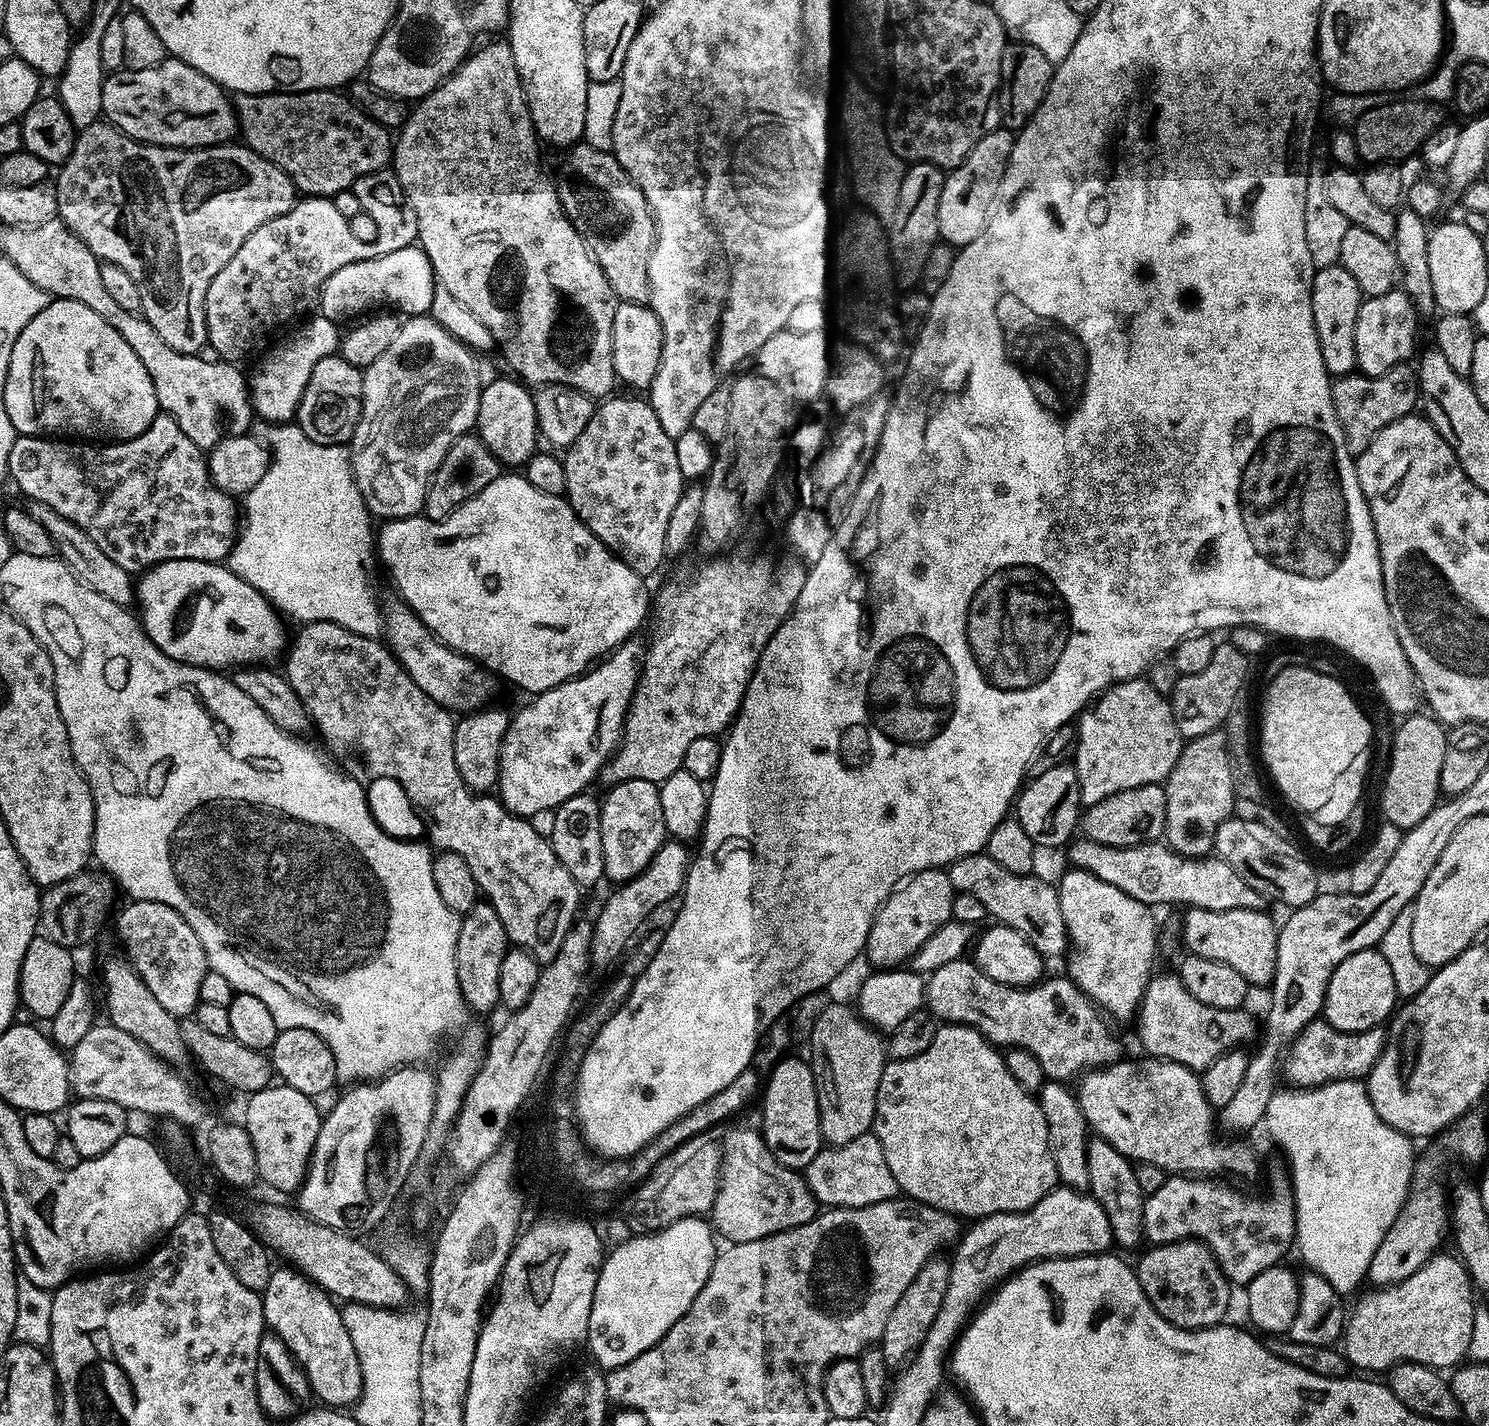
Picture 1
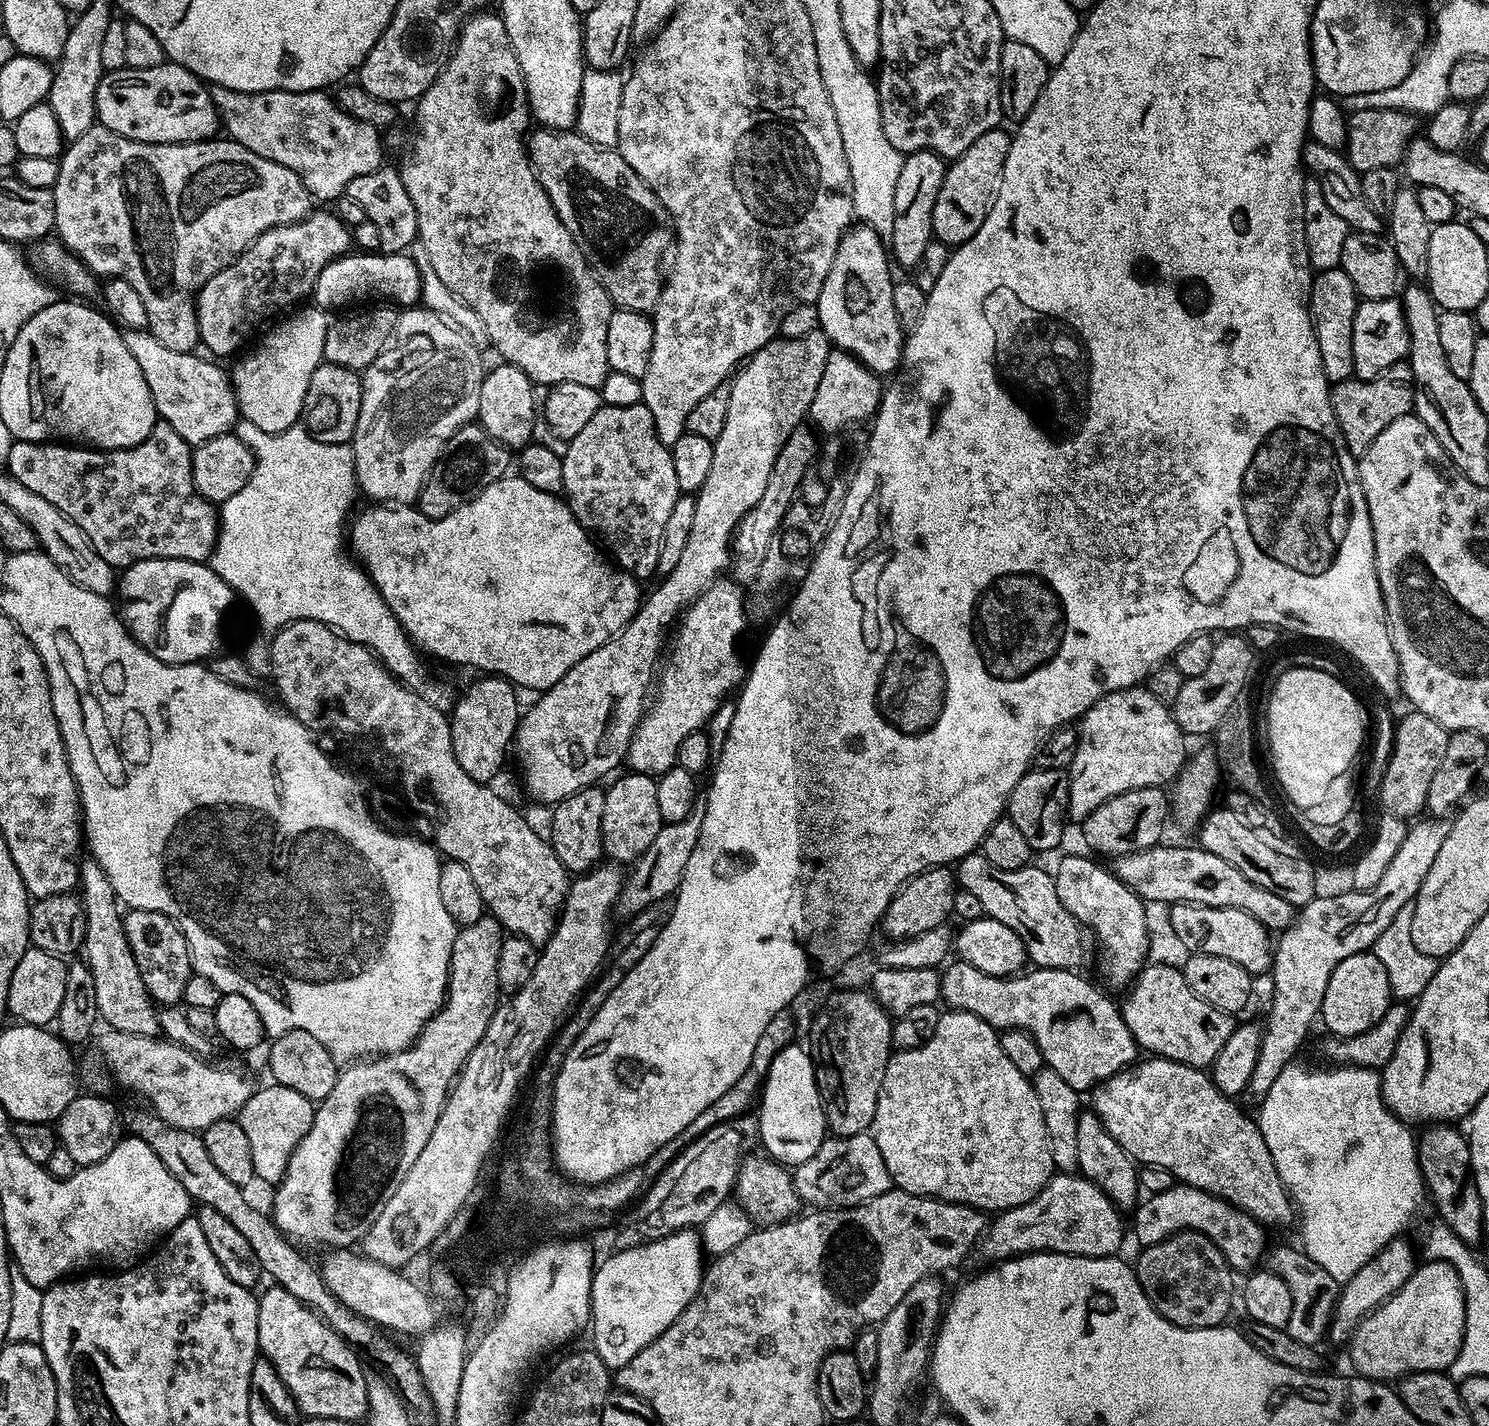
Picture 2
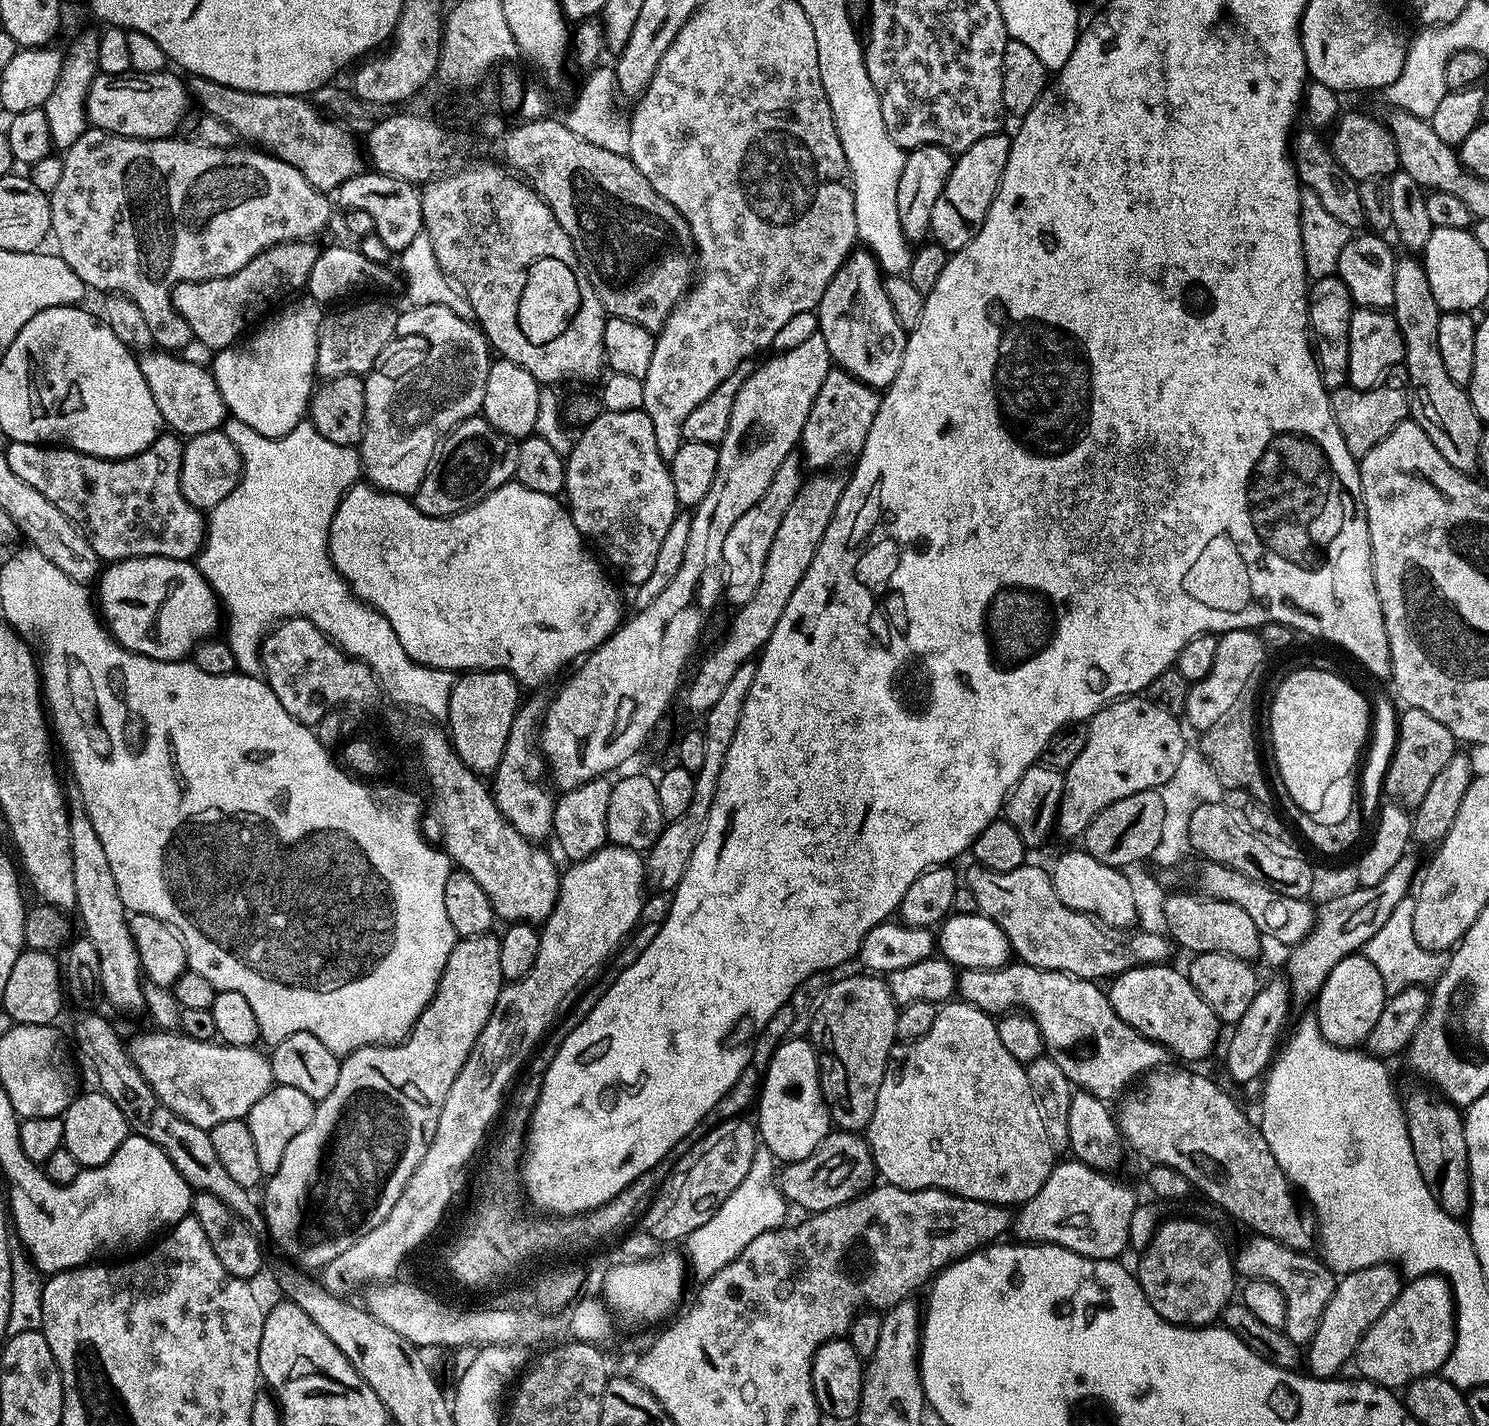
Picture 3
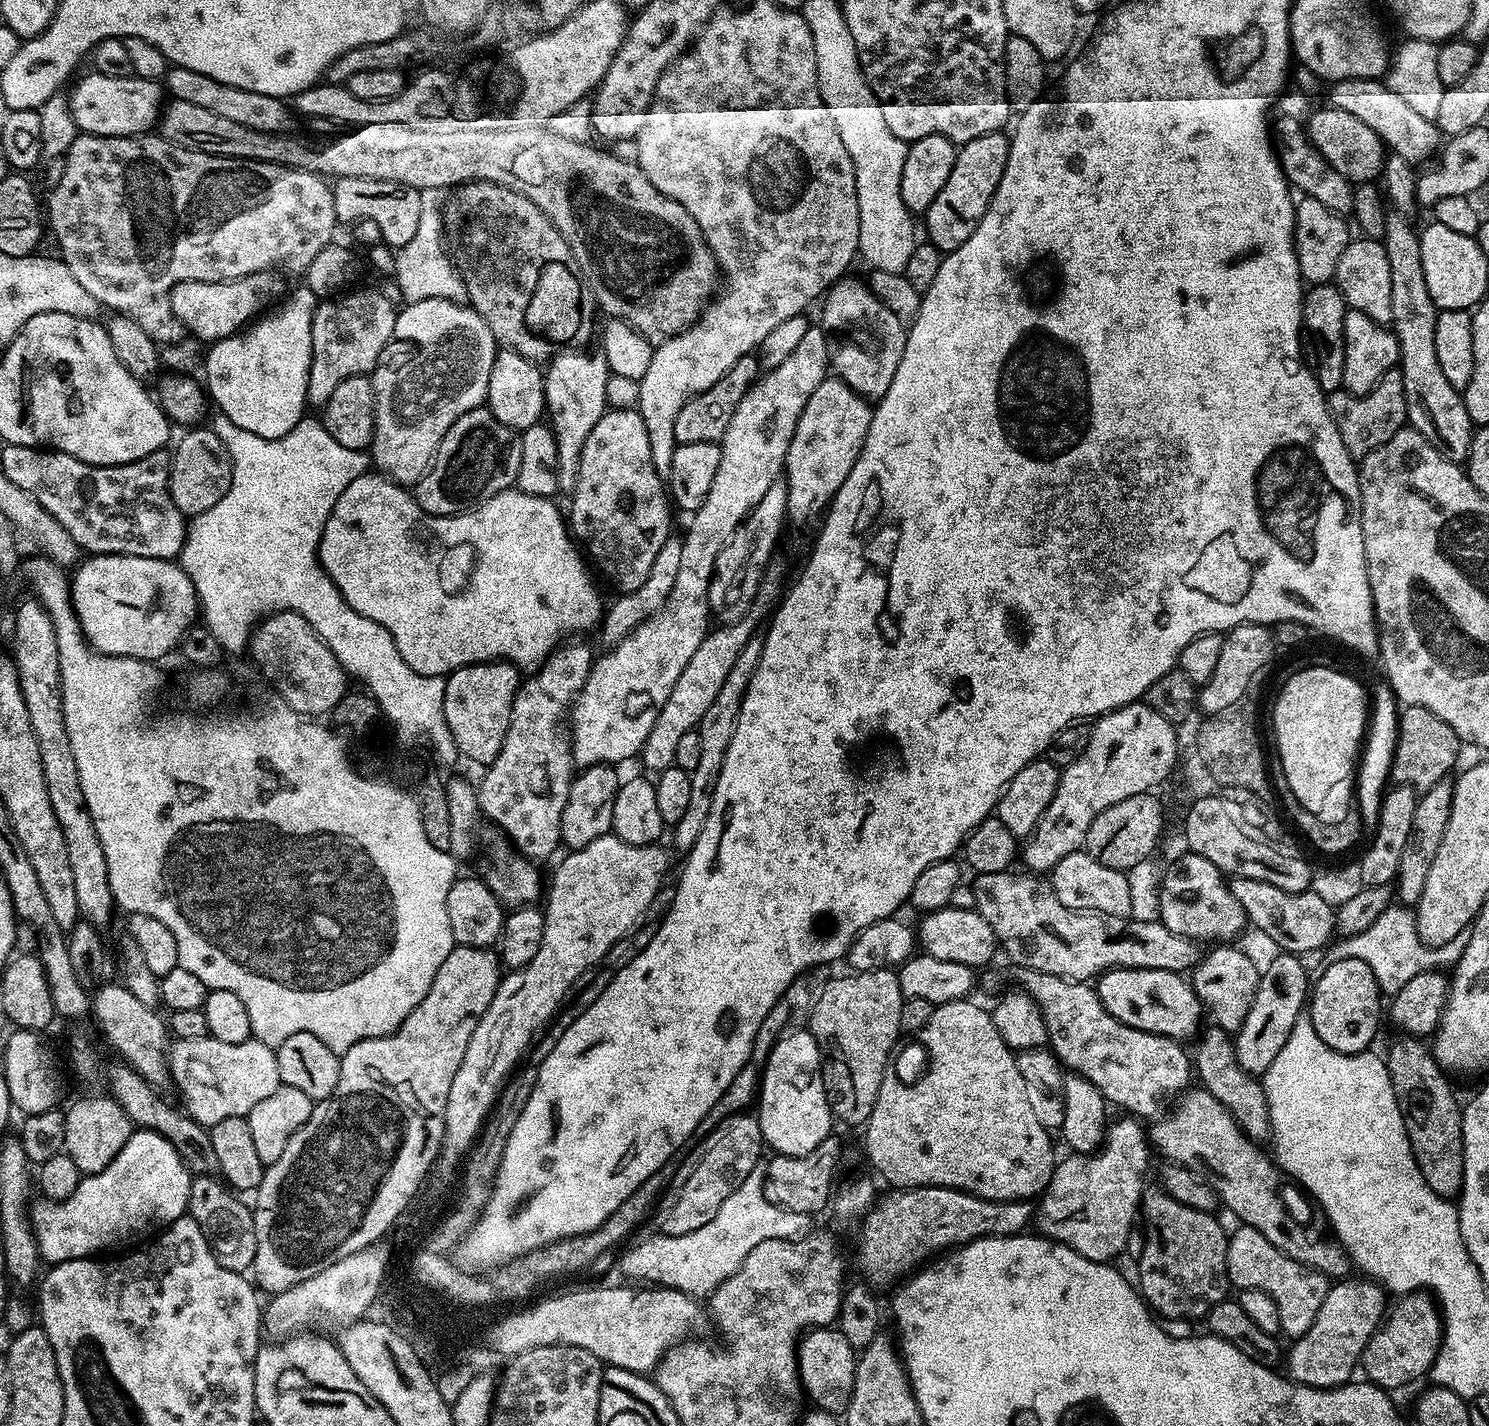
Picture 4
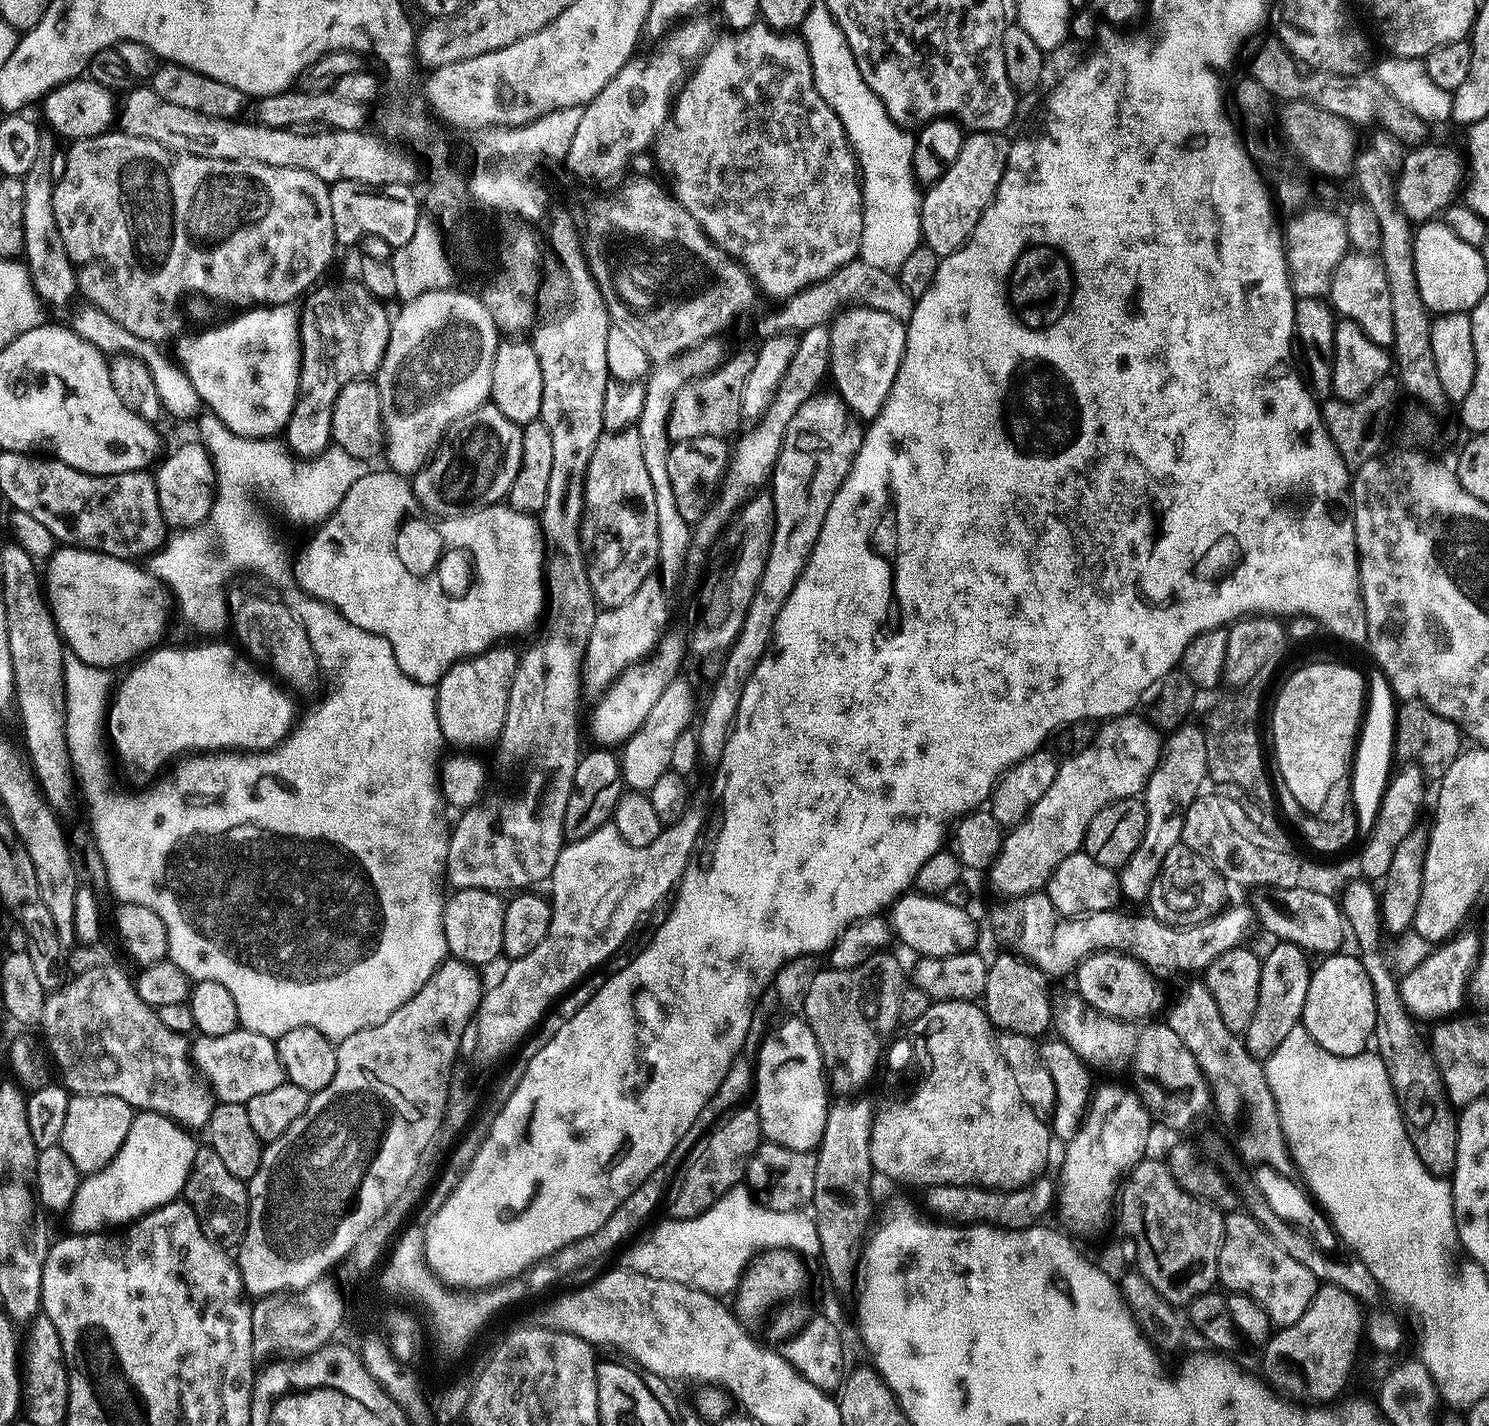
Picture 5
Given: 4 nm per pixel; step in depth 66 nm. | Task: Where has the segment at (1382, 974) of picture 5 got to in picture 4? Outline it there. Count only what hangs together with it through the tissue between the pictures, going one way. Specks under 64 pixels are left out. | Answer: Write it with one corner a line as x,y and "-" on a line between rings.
1400,1034
1397,1037
1386,1051
1386,1063
1390,1086
1394,1086
1398,1110
1402,1110
1404,1115
1406,1134
1410,1138
1416,1165
1434,1194
1445,1198
1459,1197
1464,1181
1464,1113
1461,1101
1456,1101
1456,1092
1448,1081
1451,1079
1436,1061
1431,1047
1414,1036

